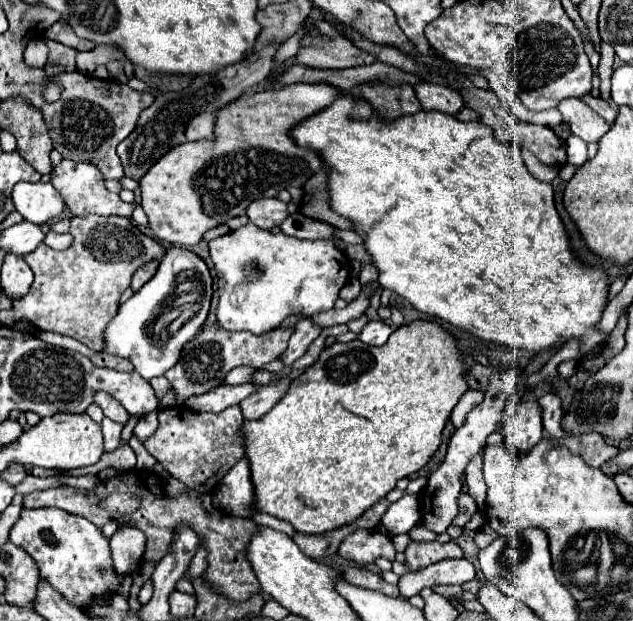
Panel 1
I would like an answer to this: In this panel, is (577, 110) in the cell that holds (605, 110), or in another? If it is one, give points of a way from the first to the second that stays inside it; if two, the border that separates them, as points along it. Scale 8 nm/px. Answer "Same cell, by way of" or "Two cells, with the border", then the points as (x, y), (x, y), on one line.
Two cells, with the border (581, 98), (595, 113), (601, 115), (610, 126)

